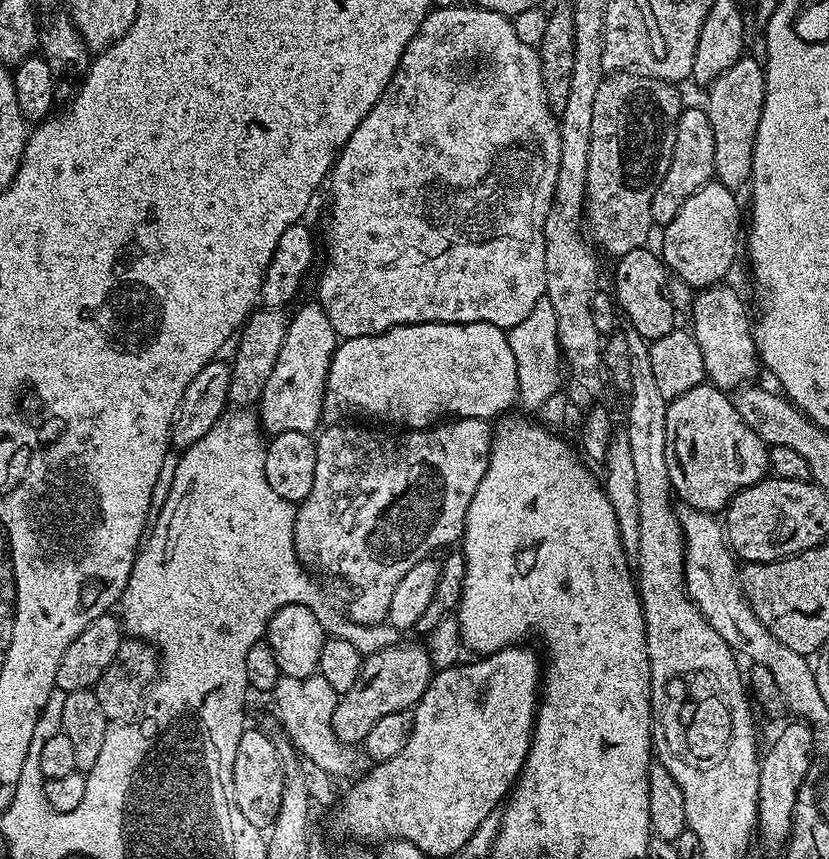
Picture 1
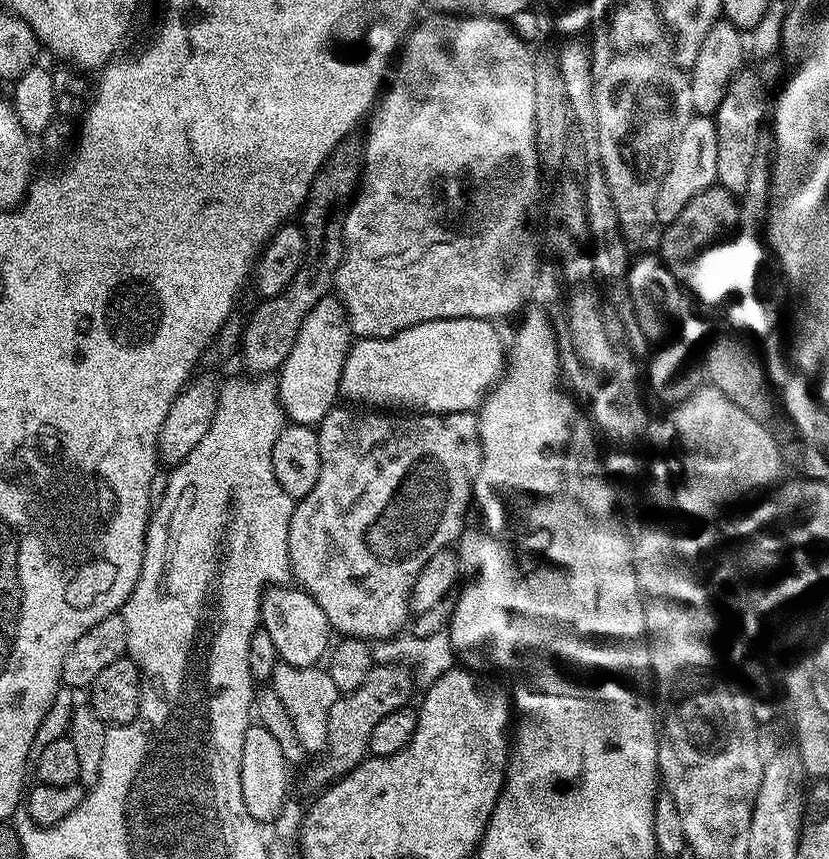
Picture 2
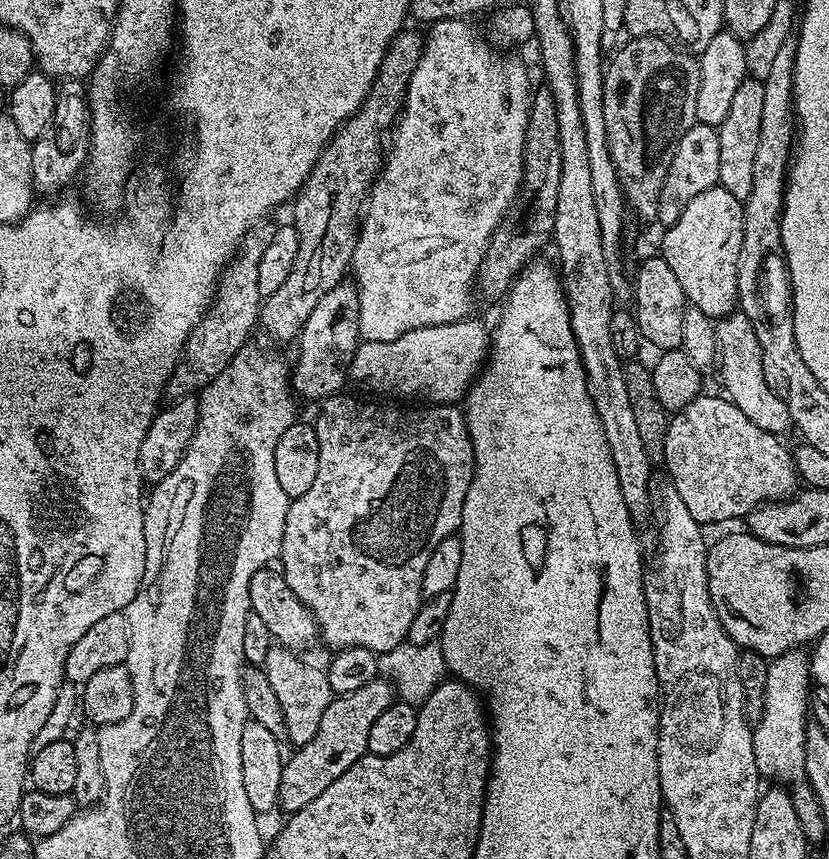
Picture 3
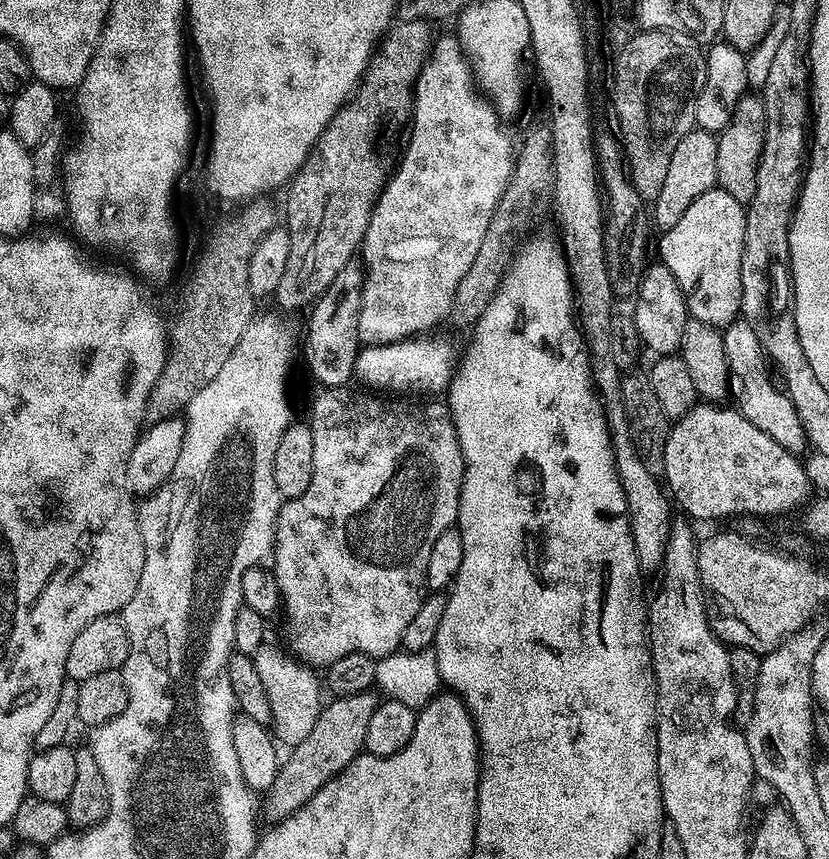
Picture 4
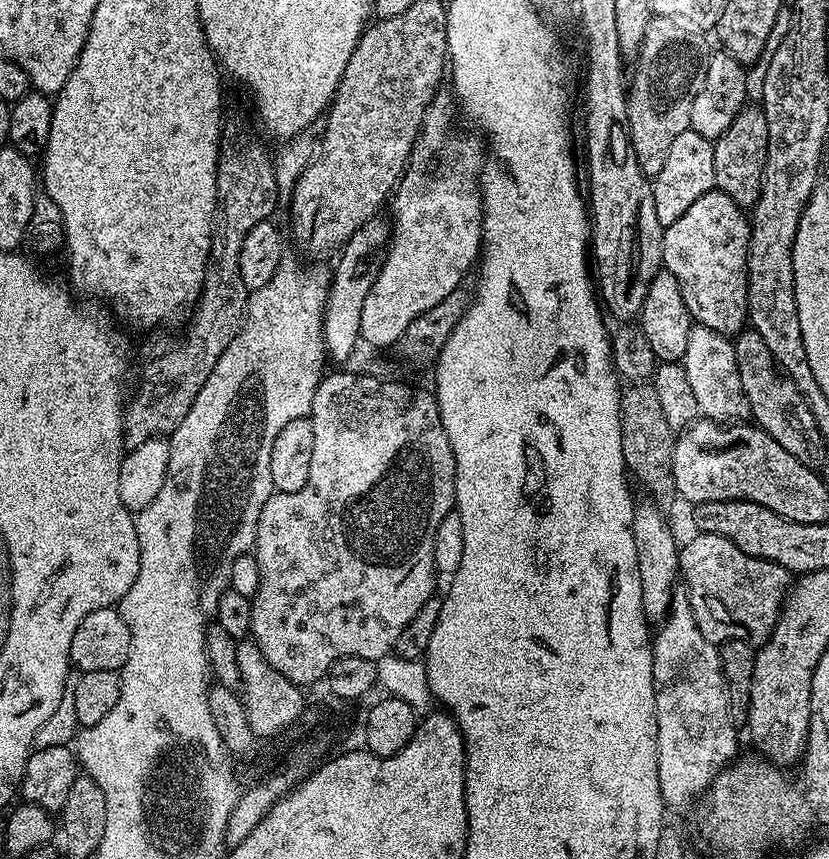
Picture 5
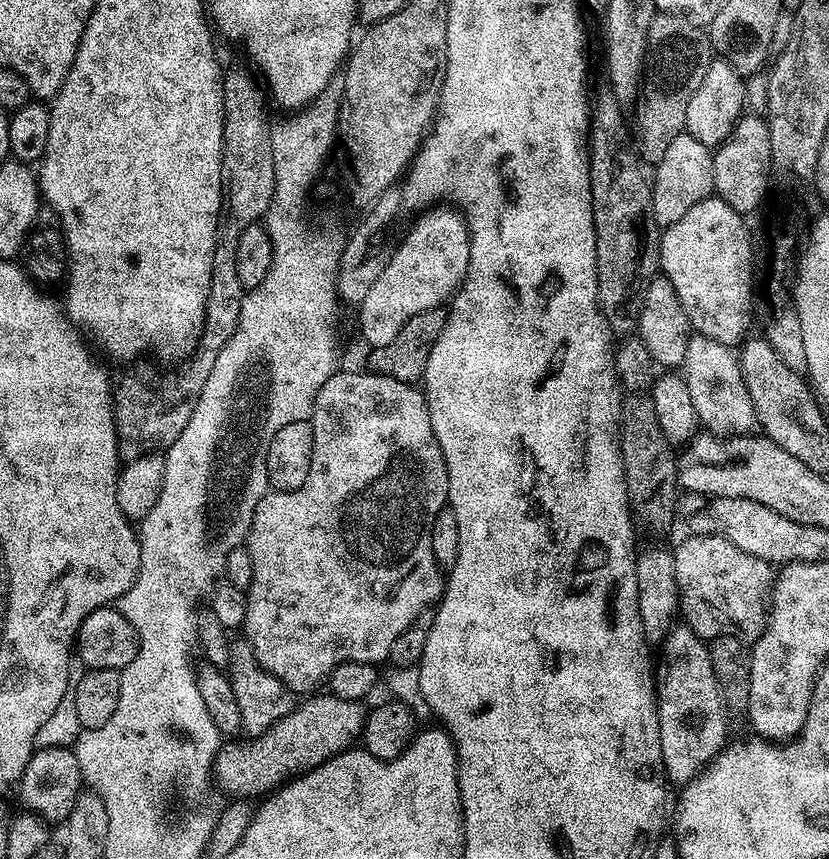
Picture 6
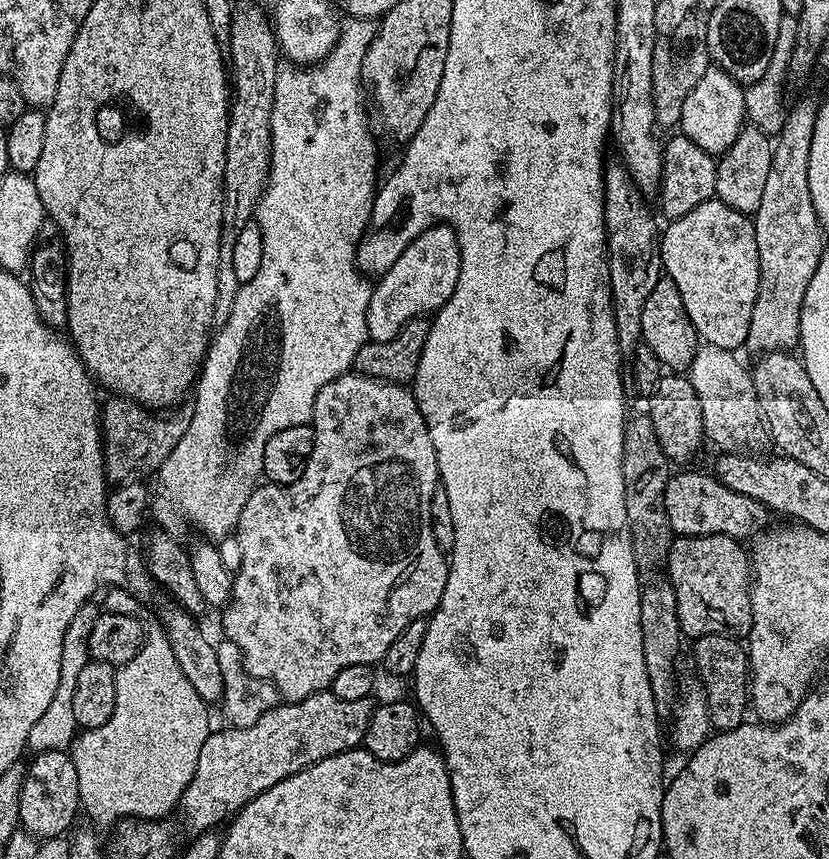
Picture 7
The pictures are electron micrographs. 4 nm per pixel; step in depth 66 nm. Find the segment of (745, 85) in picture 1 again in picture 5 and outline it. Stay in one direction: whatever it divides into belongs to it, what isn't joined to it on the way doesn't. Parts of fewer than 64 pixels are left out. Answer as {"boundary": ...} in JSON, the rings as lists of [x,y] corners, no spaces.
{"boundary":[[[746,106],[730,122],[730,130],[714,141],[714,178],[716,188],[725,192],[739,208],[752,209],[762,194],[764,167],[768,161],[768,131],[763,107]]]}

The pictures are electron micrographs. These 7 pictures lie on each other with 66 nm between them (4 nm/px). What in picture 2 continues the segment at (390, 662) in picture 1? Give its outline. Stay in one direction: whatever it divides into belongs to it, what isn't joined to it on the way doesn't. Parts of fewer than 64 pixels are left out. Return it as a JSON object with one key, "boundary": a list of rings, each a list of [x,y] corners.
{"boundary":[[[376,664],[370,674],[366,674],[366,682],[362,682],[358,690],[337,695],[328,715],[328,746],[317,759],[321,760],[309,770],[309,782],[327,786],[351,772],[365,759],[369,755],[370,734],[374,731],[378,718],[405,707],[411,701],[408,699],[412,696],[412,684],[414,685],[414,676],[407,667],[398,664]]]}

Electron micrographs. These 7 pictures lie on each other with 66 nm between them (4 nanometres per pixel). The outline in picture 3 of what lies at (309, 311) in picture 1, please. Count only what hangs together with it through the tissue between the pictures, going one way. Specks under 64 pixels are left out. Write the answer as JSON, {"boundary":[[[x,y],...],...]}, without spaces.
{"boundary":[[[342,282],[334,290],[326,290],[318,298],[318,306],[310,310],[310,318],[302,326],[298,337],[300,349],[296,352],[296,369],[290,372],[290,388],[297,397],[323,401],[325,396],[335,396],[350,376],[352,355],[361,343],[358,326],[358,294],[352,282]]]}

